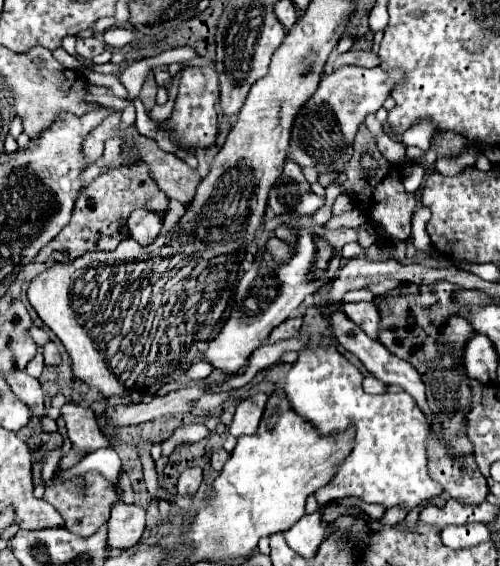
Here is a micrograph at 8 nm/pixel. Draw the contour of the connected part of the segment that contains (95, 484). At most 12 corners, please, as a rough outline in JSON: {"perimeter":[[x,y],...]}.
{"perimeter":[[88,471],[84,497],[72,479],[48,481],[44,501],[66,529],[92,535],[110,517],[114,485]]}

